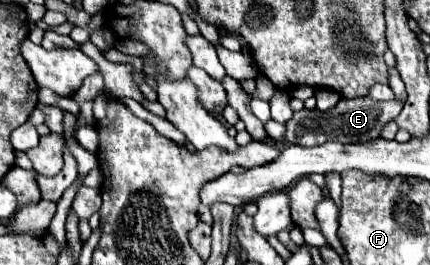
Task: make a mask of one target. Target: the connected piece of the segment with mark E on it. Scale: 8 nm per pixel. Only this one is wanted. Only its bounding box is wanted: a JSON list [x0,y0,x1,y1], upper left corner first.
[284,97,402,147]

